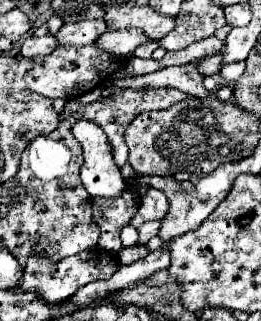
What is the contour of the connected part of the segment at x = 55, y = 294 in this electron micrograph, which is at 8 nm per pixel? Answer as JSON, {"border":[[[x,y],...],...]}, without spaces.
{"border":[[[90,248],[86,252],[68,256],[66,260],[60,260],[60,262],[52,262],[48,256],[34,250],[28,256],[24,276],[22,276],[20,284],[16,286],[16,292],[34,292],[34,294],[42,296],[42,300],[46,300],[46,304],[60,304],[60,302],[68,300],[80,286],[94,282],[94,280],[108,280],[118,270],[118,266],[120,264],[118,264],[116,254],[102,252],[102,248]]]}

